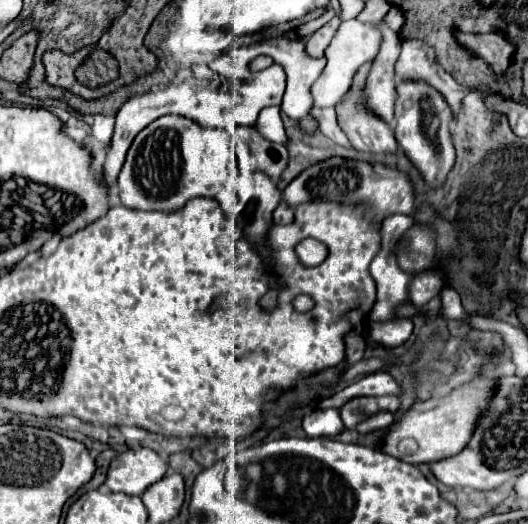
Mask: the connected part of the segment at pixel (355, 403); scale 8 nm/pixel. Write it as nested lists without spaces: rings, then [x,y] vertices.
[[[358,396],[358,398],[348,400],[340,408],[340,416],[346,428],[354,428],[366,416],[372,416],[374,412],[380,412],[380,410],[396,412],[398,406],[400,402],[396,396]]]

